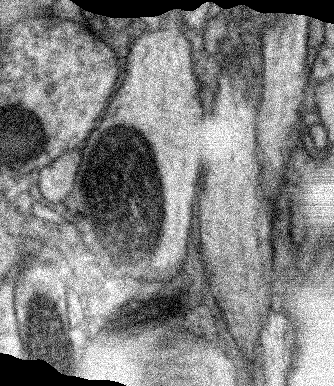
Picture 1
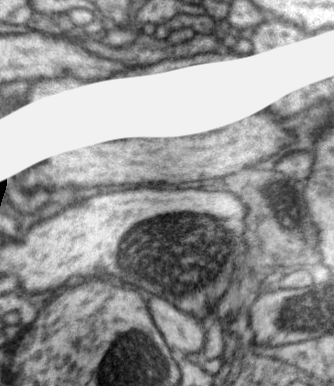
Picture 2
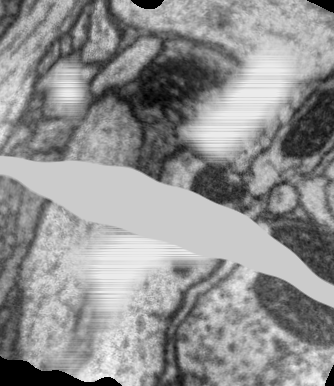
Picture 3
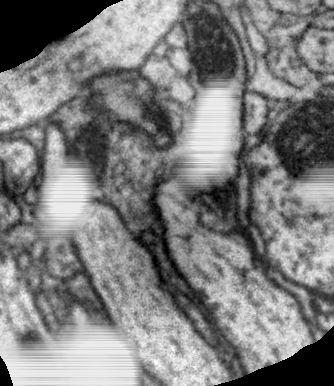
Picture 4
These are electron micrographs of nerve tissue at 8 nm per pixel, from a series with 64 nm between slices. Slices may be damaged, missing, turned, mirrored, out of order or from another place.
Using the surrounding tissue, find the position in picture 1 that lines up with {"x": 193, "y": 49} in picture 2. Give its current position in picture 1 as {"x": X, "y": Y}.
{"x": 279, "y": 242}

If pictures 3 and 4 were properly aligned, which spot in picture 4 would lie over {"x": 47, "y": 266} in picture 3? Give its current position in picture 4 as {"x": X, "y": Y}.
{"x": 135, "y": 318}

